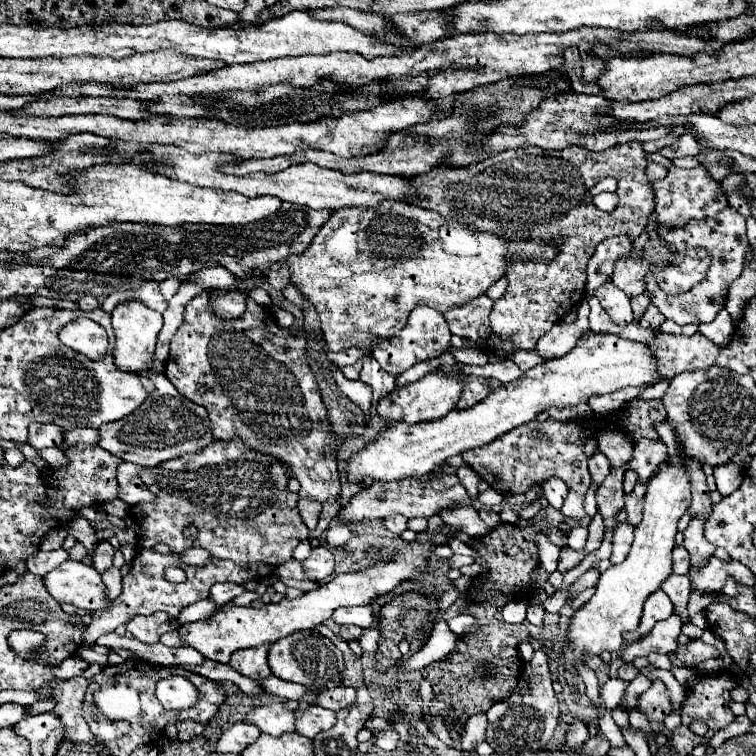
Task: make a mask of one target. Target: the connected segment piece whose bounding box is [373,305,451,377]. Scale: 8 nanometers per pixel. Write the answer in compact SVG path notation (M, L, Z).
M417 305L411 311L411 315L409 315L407 325L393 339L379 341L373 347L373 357L379 361L379 365L385 371L389 371L391 375L397 377L403 371L407 371L409 367L413 367L415 363L421 363L425 359L431 359L431 357L441 355L449 347L449 339L451 339L451 331L447 327L445 317L439 311L433 311L433 309L425 307L425 305Z

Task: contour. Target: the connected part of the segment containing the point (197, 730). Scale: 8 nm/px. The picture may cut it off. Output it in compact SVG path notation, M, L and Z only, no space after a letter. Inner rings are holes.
M179 721L177 723L177 731L179 731L179 741L189 741L193 739L195 735L201 735L203 733L203 725L197 723L197 721Z

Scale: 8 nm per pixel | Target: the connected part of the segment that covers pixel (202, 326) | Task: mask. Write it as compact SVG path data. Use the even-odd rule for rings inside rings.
M215 289L203 291L201 297L195 297L185 307L185 323L177 329L171 341L165 375L183 397L203 405L209 411L215 439L241 439L245 447L271 455L283 465L287 465L289 475L301 483L301 497L317 499L321 503L333 501L341 493L337 471L339 435L333 433L333 427L327 419L327 407L319 391L319 383L307 363L305 329L297 331L295 335L291 329L279 327L271 307L263 307L251 297L241 319L217 319L213 311L209 311L209 295L213 295L213 291ZM197 385L209 387L205 399L201 399L201 395L195 391Z

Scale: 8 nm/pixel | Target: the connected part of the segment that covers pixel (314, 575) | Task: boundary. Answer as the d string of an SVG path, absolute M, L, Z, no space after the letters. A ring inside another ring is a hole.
M325 545L313 547L309 559L303 561L309 579L320 582L334 571L334 556Z

